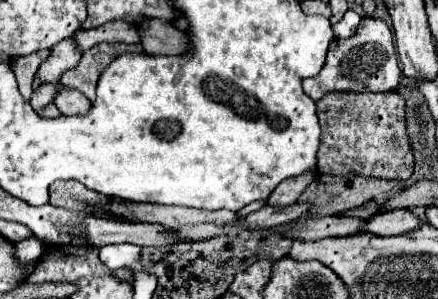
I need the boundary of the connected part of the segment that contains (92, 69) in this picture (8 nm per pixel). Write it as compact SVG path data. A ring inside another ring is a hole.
M102 42L98 46L92 46L90 50L86 50L82 54L82 60L78 62L76 68L70 68L60 76L60 84L76 88L86 98L94 100L96 98L96 82L98 82L102 70L120 54L134 52L134 50L142 52L142 44L122 44L122 42L106 44L106 42Z

